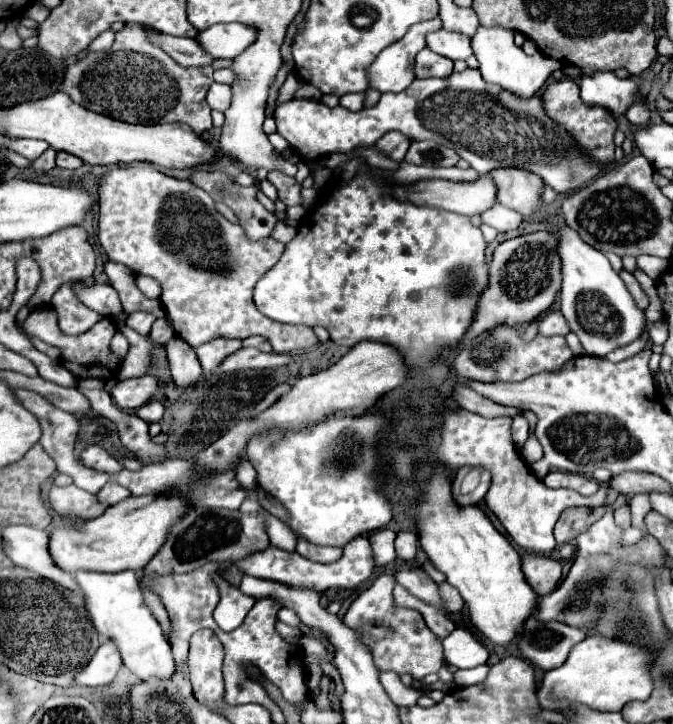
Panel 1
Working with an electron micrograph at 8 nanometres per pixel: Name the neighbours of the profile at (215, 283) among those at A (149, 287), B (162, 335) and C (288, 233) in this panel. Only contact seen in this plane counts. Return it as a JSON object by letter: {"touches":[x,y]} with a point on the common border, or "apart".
{"A":{"touches":[153,279]},"B":{"touches":[172,326]},"C":{"touches":[277,240]}}

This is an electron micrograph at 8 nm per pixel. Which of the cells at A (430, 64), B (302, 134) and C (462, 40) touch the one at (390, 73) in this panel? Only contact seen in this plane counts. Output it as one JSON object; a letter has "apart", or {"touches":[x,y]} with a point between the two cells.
{"A":{"touches":[414,61]},"B":{"touches":[401,90]},"C":{"touches":[429,32]}}

